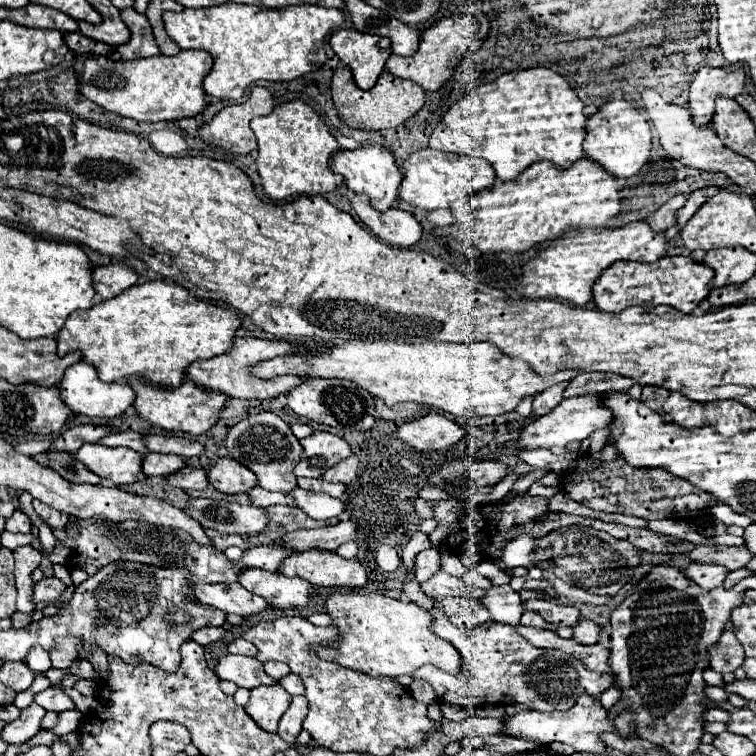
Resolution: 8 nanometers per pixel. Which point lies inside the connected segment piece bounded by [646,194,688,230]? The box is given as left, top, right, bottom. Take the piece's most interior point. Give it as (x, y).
(665, 216)

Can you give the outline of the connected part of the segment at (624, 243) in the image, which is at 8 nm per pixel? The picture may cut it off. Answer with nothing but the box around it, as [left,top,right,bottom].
[518,220,668,306]

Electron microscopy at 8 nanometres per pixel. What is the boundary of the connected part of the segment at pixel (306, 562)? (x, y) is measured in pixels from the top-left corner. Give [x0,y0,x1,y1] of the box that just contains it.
[282,550,368,588]

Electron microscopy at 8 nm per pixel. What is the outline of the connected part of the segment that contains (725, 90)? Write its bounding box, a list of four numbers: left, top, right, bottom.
[690,66,744,126]

